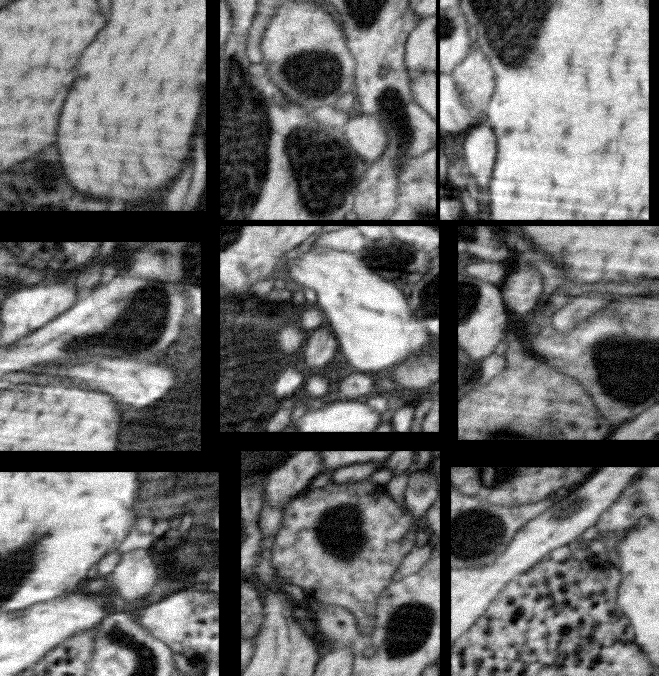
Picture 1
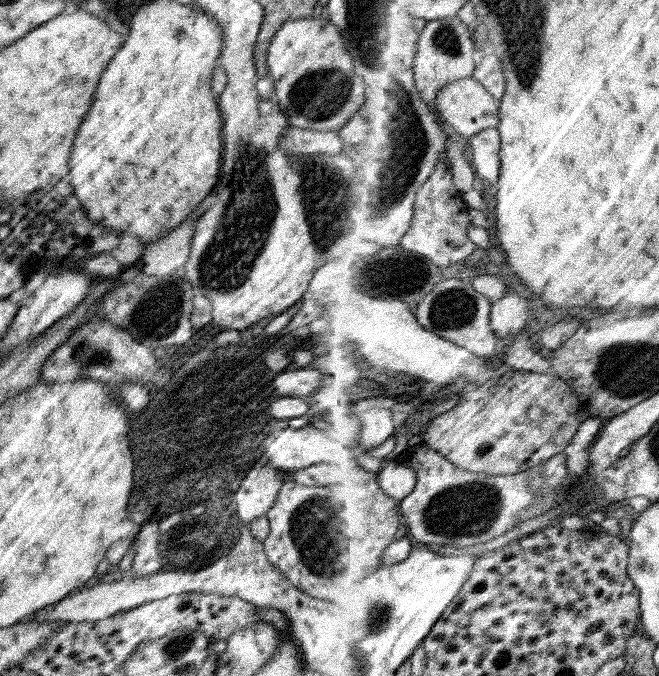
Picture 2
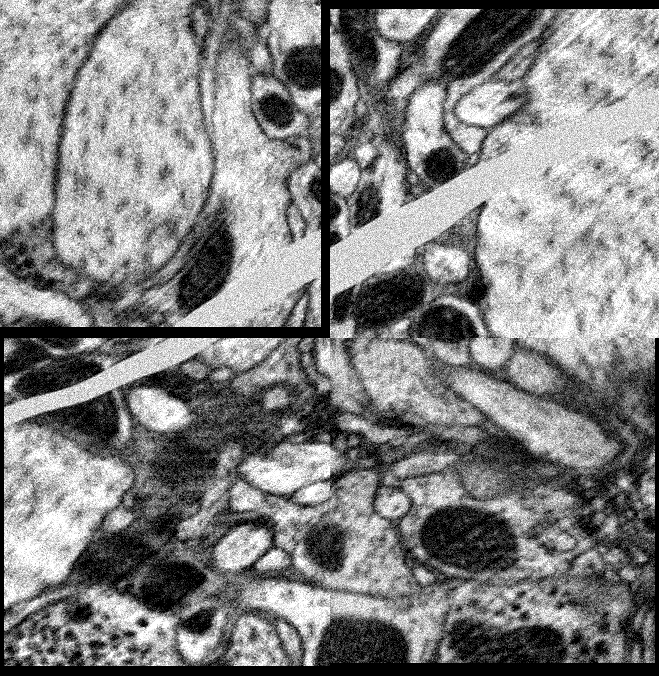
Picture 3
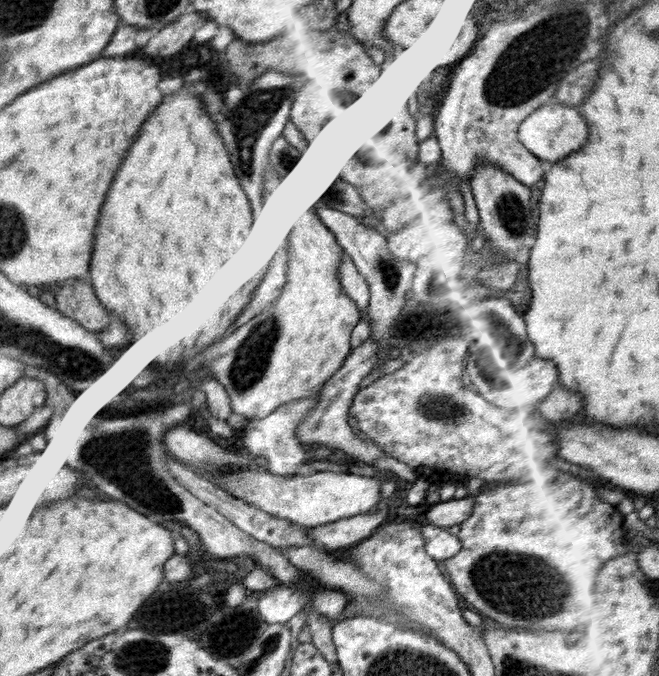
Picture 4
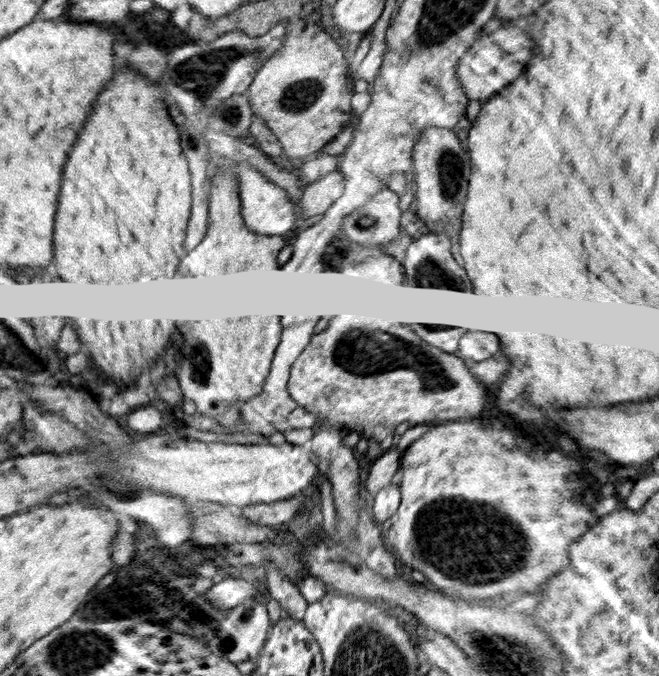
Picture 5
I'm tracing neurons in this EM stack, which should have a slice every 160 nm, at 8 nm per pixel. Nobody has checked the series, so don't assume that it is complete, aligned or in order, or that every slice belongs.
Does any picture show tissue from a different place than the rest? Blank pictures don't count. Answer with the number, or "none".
none

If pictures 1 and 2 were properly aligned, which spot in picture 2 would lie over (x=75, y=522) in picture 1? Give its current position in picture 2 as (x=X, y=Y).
(x=78, y=521)

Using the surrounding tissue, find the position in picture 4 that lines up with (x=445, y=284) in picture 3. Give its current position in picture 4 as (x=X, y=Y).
(x=495, y=293)

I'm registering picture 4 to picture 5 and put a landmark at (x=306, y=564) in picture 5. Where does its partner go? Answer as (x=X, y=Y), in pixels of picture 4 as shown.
(x=340, y=588)

